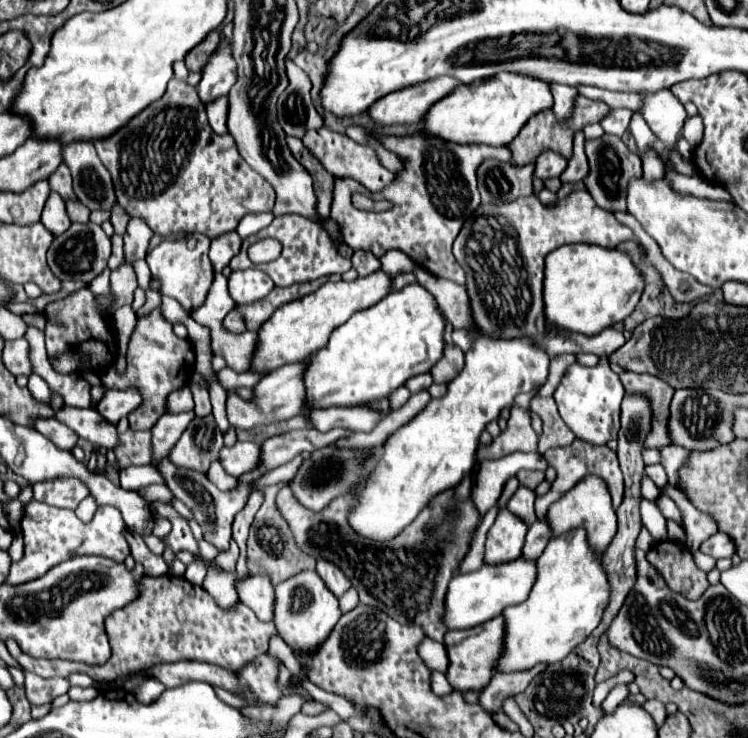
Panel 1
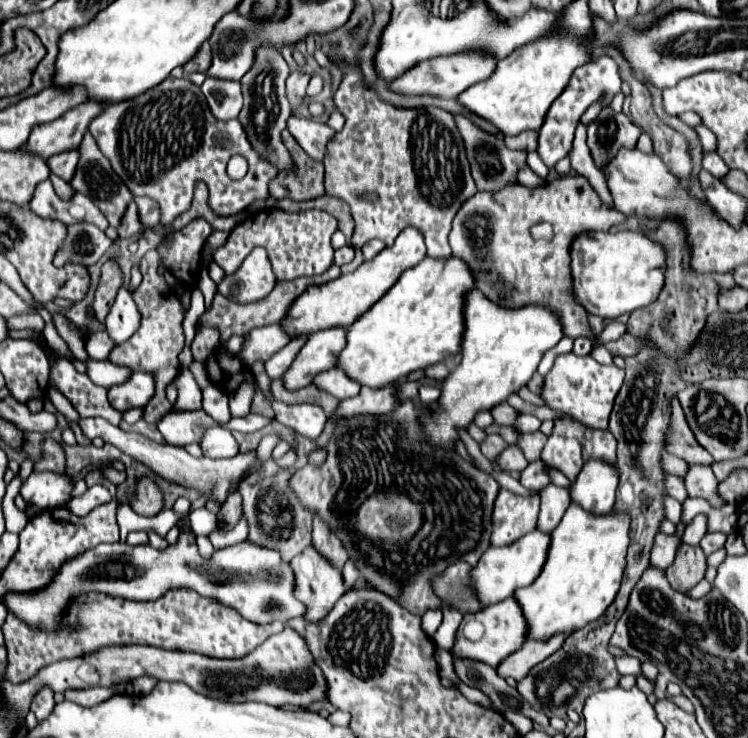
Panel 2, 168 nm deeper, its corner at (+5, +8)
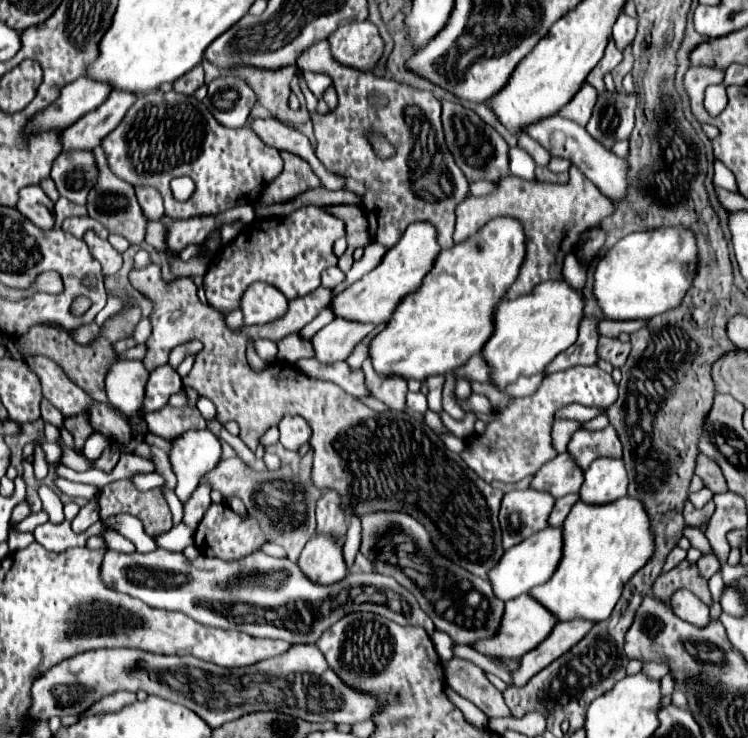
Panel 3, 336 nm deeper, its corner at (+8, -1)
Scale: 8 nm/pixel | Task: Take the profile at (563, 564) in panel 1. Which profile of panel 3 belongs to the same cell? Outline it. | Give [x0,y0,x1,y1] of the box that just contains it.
[531,496,655,622]

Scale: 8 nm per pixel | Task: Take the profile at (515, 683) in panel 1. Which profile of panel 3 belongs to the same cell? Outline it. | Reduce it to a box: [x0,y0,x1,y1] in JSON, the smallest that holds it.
[513,620,595,686]

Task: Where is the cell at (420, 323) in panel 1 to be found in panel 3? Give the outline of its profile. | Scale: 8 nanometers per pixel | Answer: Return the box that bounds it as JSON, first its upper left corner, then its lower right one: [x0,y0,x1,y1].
[371,218,525,380]

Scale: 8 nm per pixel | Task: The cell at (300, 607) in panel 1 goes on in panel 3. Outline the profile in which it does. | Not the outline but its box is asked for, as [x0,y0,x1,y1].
[299,534,347,582]

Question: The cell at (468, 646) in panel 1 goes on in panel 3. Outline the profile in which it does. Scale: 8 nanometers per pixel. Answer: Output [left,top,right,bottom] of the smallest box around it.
[473,594,557,658]

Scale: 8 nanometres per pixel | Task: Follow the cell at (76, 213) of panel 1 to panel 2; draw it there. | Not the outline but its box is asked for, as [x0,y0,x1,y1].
[50,175,76,199]

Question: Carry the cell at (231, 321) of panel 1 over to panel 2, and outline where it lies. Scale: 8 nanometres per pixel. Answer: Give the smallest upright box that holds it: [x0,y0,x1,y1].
[192,327,220,363]

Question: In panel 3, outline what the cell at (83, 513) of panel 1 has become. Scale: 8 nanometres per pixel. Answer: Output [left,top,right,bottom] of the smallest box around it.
[71,500,99,534]

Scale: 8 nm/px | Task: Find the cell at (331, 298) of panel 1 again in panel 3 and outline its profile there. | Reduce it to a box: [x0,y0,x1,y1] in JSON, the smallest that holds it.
[335,222,441,324]

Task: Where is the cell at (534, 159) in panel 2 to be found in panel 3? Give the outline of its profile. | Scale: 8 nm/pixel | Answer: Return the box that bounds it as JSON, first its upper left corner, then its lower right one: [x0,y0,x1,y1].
[509,148,535,178]

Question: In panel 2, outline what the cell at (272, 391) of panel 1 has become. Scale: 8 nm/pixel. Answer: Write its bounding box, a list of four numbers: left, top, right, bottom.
[282,327,346,391]

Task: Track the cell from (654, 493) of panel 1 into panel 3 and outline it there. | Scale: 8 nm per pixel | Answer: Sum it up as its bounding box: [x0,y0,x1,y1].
[683,528,713,554]

